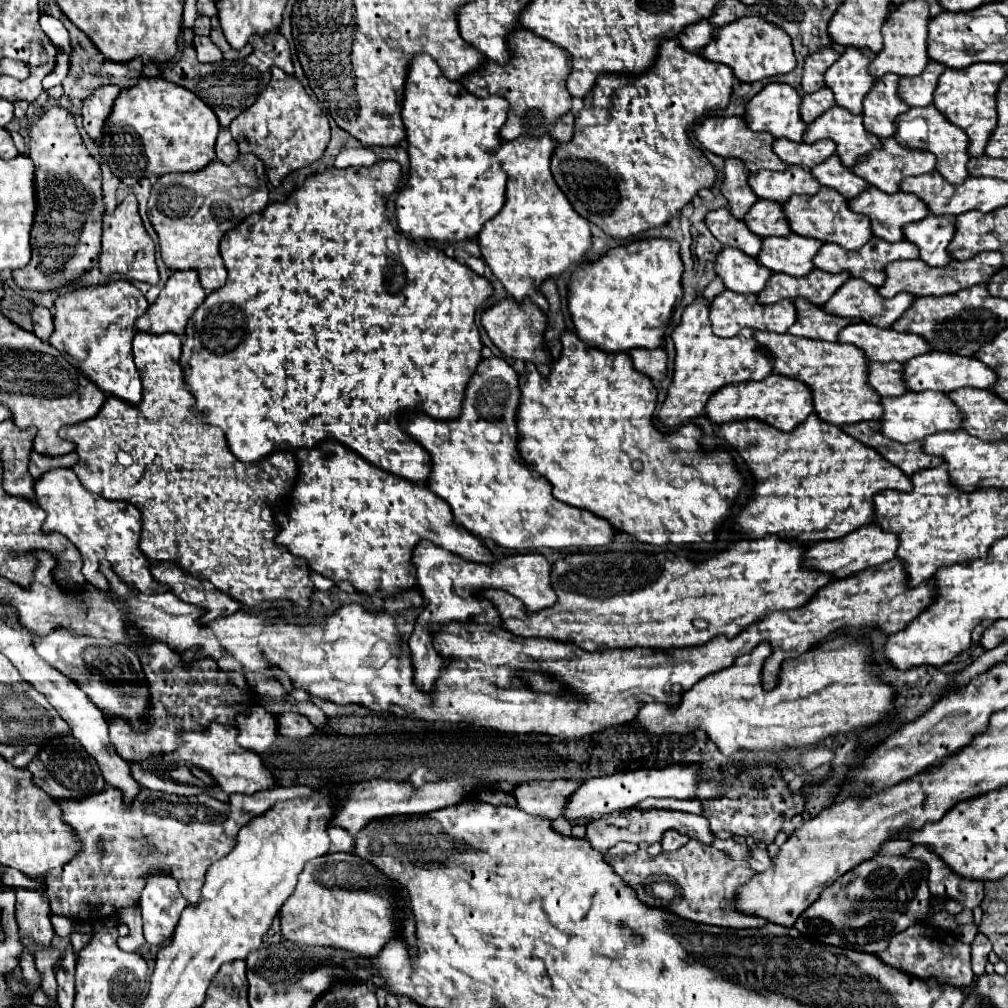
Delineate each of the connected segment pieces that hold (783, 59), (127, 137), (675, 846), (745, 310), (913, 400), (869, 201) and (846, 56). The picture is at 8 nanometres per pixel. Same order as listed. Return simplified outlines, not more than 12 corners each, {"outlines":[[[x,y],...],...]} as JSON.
{"outlines":[[[759,16],[703,48],[747,84],[797,64],[789,36]],[[159,76],[121,90],[101,154],[125,184],[215,160],[217,116]],[[667,830],[661,838],[663,850],[679,850],[689,842],[687,836]],[[723,290],[709,308],[713,334],[741,328],[785,334],[793,300],[757,304],[755,294]],[[941,392],[881,398],[879,432],[901,444],[961,428]],[[873,186],[851,198],[873,236],[901,242],[901,228],[929,214],[917,196]],[[845,48],[825,72],[835,104],[861,114],[873,56]]]}

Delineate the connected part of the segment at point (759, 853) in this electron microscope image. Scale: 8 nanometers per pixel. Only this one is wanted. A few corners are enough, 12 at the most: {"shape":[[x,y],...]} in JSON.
{"shape":[[765,848],[751,850],[747,862],[755,872],[771,866],[771,856]]}

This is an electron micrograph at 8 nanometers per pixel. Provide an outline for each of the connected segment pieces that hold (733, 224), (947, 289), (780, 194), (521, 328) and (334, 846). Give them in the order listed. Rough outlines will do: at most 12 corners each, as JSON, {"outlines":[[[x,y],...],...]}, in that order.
{"outlines":[[[727,208],[707,212],[705,224],[723,246],[753,258],[761,238]],[[999,252],[951,260],[885,266],[883,298],[899,292],[945,296],[987,282],[1001,270]],[[759,170],[751,190],[783,204],[793,194],[819,192],[809,170]],[[529,298],[495,302],[481,314],[509,358],[535,362],[547,316]],[[331,826],[329,852],[351,852],[353,836],[343,828]]]}

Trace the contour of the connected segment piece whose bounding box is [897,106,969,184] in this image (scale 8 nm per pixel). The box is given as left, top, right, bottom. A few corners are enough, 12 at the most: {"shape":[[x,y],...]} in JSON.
{"shape":[[933,106],[909,108],[929,134],[921,142],[897,142],[935,154],[935,170],[961,184],[967,174],[969,138]]}

